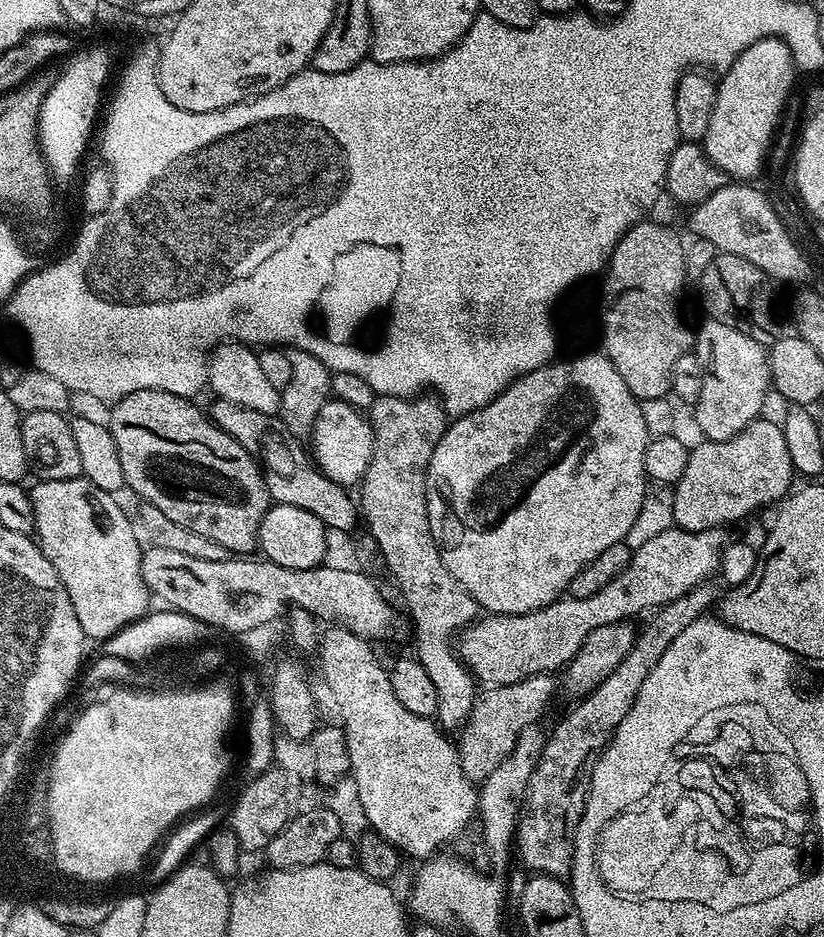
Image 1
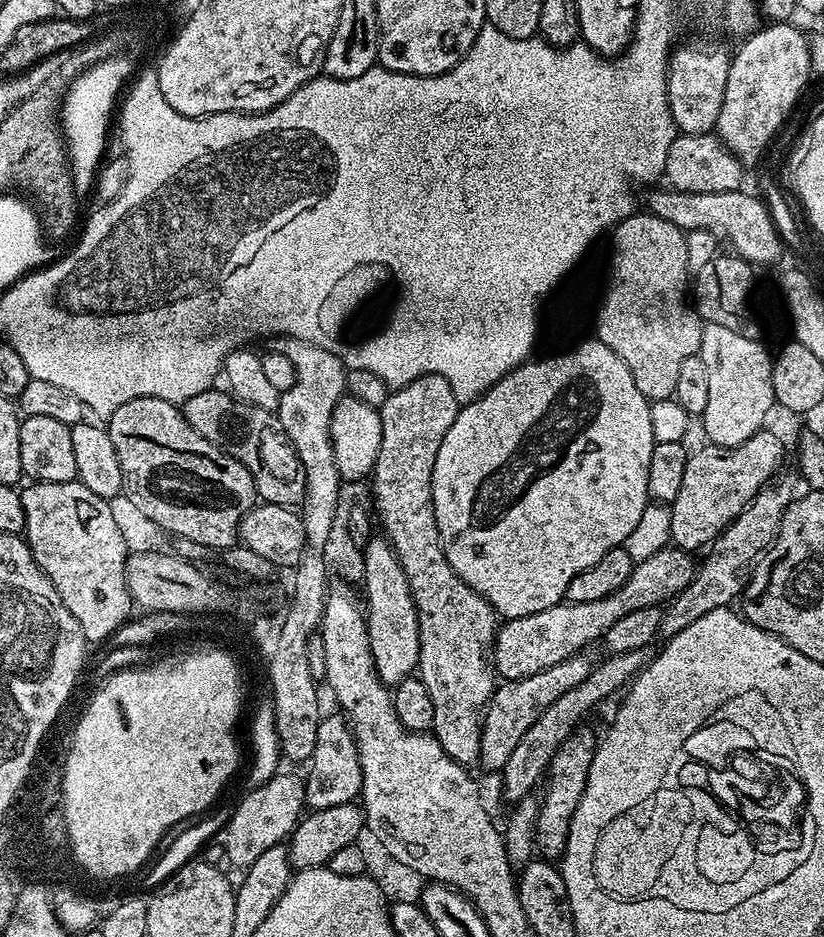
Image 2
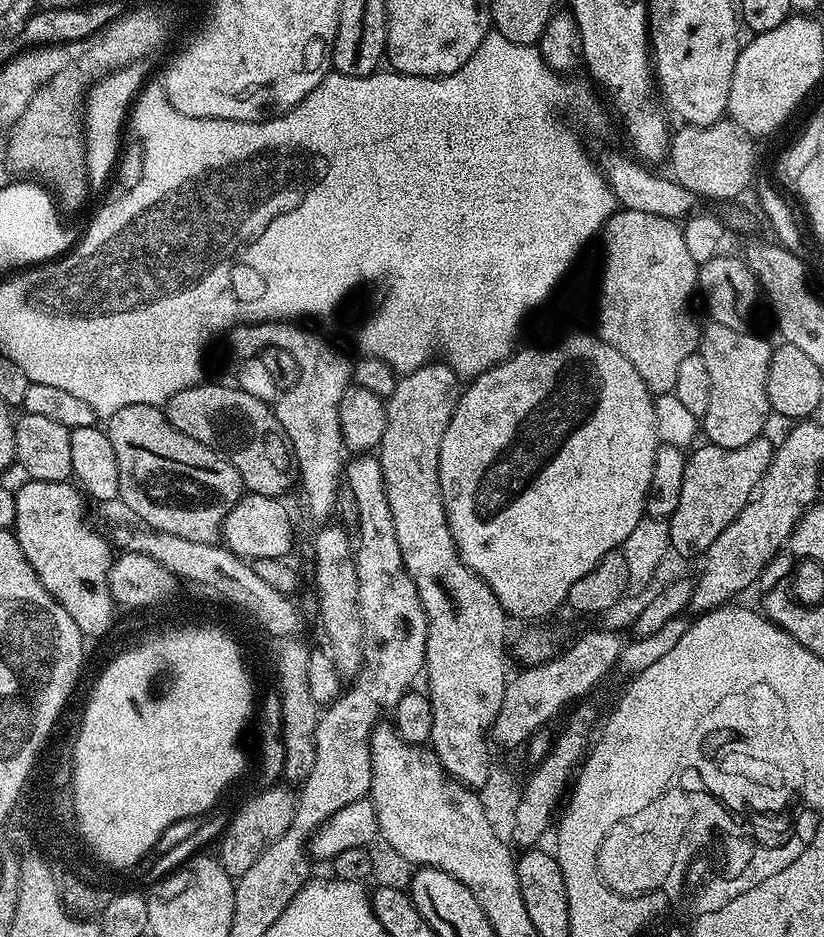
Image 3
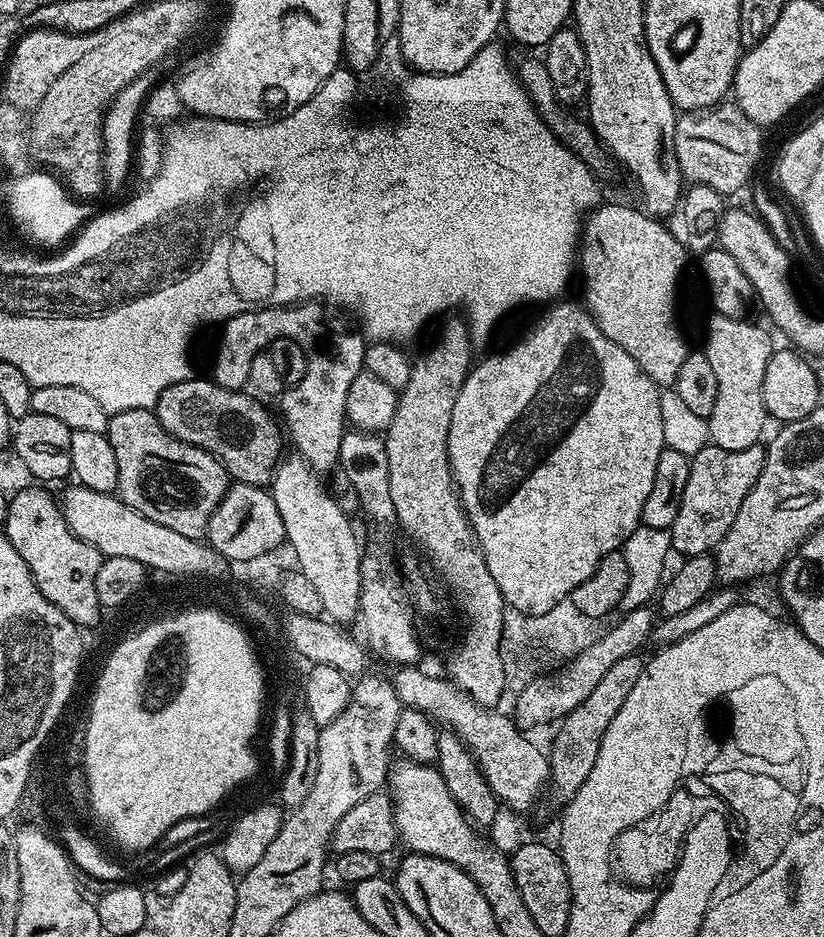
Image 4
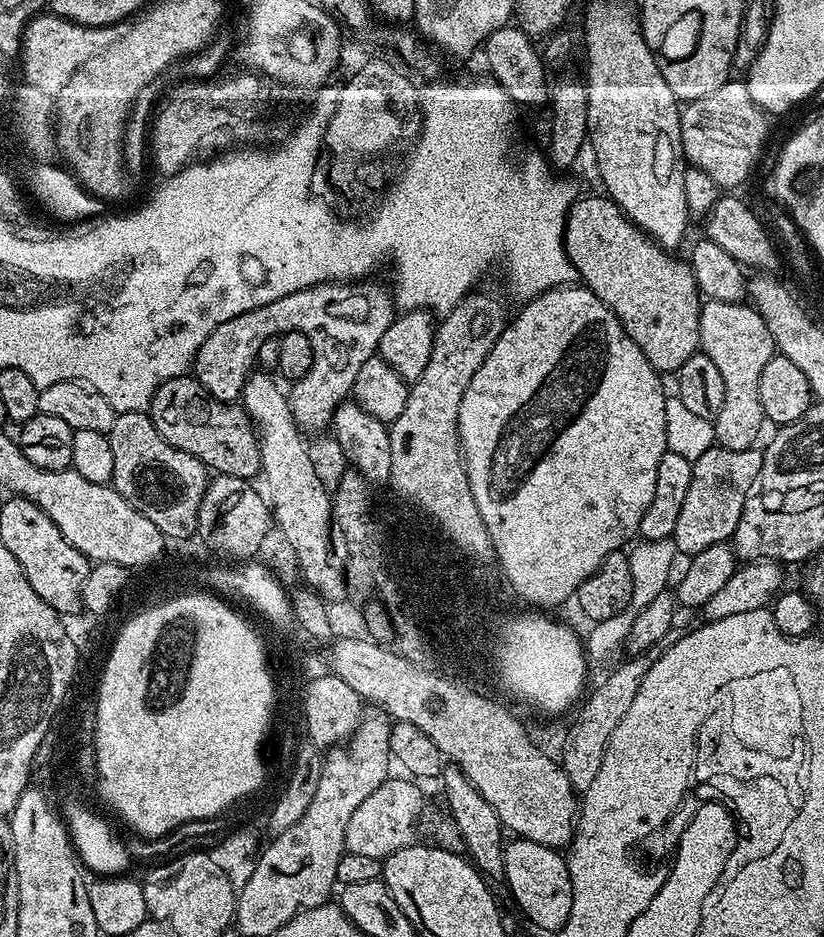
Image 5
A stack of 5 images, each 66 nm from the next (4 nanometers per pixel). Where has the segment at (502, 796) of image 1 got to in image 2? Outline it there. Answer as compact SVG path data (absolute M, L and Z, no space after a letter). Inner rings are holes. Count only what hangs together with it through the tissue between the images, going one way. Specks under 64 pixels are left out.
M639 648L629 652L613 652L603 657L605 660L601 664L597 663L592 669L592 673L578 686L566 690L546 710L542 710L540 717L522 734L522 742L514 746L514 754L506 762L502 770L504 779L503 795L517 802L529 795L533 791L532 787L536 783L541 783L542 777L547 773L548 763L554 758L554 754L562 746L562 742L567 740L573 732L581 727L580 719L587 714L591 708L596 708L607 696L612 696L616 691L619 693L639 672L641 672L650 659L648 648Z

